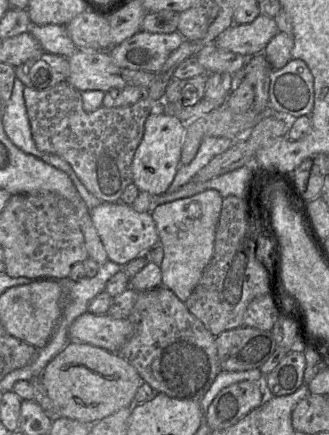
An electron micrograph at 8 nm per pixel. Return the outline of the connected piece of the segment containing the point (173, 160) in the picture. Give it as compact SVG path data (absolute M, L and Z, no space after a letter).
M162 110L152 112L145 122L144 136L132 162L133 183L140 191L159 196L168 190L181 165L181 152L185 141L187 123Z

